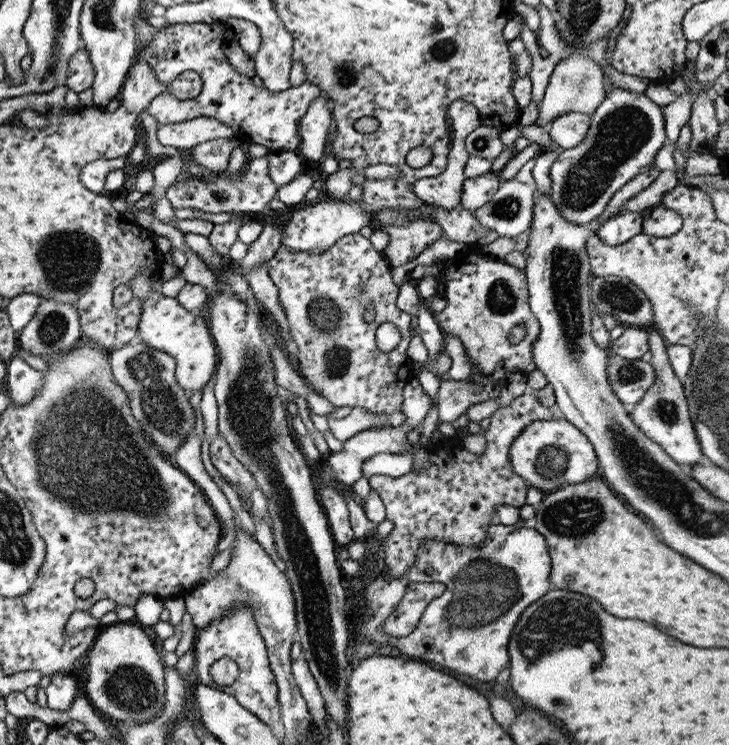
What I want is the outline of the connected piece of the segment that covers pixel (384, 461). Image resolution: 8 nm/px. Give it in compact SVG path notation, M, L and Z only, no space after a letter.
M415 448L411 452L403 452L403 454L387 454L387 452L373 454L371 458L363 460L361 476L366 479L373 475L391 476L391 478L403 476L411 470L413 451Z

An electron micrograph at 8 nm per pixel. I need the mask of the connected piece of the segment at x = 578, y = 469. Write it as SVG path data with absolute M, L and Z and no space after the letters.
M565 419L535 420L523 427L509 447L509 464L527 486L550 492L595 477L597 460L588 438Z

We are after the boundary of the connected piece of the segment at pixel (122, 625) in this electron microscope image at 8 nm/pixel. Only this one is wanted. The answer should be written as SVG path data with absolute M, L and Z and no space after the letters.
M128 621L108 625L95 637L87 657L85 694L99 712L119 721L133 720L136 724L160 716L165 703L165 667L144 628Z

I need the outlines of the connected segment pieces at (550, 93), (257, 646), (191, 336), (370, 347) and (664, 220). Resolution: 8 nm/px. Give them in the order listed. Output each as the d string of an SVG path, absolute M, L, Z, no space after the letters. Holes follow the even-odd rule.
M576 49L573 55L561 60L551 72L544 96L538 104L539 111L534 126L546 128L555 118L571 112L591 116L606 92L599 68Z
M240 605L235 611L221 620L209 622L201 628L198 636L195 636L192 649L194 656L194 669L197 673L198 683L219 690L219 692L230 694L236 701L255 715L263 724L273 724L279 720L279 706L277 706L277 686L274 684L272 673L269 669L269 660L265 642L255 626L255 618L251 612ZM219 658L231 658L237 664L237 675L234 682L229 685L216 684L209 675L209 668Z
M137 273L131 277L131 283L126 284L131 290L132 298L141 300L141 317L136 329L136 334L141 338L141 343L149 348L169 354L174 360L175 382L181 390L190 394L203 389L207 380L214 376L217 353L214 341L207 324L202 317L191 314L181 307L175 298L163 296L159 292L151 291L149 280L145 273Z
M359 233L348 234L338 238L328 249L311 254L279 245L266 264L267 274L277 287L279 304L285 311L287 329L297 347L295 368L307 386L334 407L357 407L382 415L401 411L403 386L414 378L412 363L407 358L409 331L414 323L409 314L397 308L399 288L391 280L391 268L385 264L380 252L371 246L369 239ZM367 306L375 312L371 321L365 321L363 317ZM385 321L395 325L400 335L399 343L389 352L381 352L374 340L375 328Z
M653 205L640 212L641 234L667 237L679 230L682 220L677 211L663 205Z

